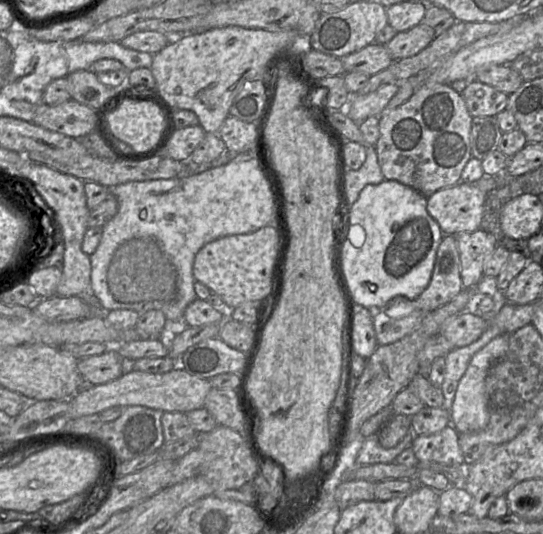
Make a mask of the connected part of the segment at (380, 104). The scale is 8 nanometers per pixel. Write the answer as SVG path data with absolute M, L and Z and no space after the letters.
M400 83L382 85L367 95L351 95L351 101L345 107L347 115L356 123L361 123L371 116L379 117L398 92Z

